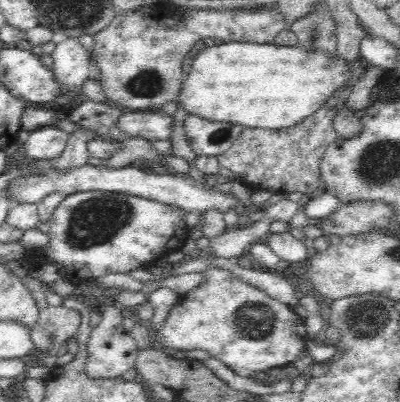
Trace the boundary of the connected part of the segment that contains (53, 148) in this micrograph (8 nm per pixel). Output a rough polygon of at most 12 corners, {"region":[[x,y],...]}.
{"region":[[53,125],[32,131],[21,153],[54,160],[68,143]]}

